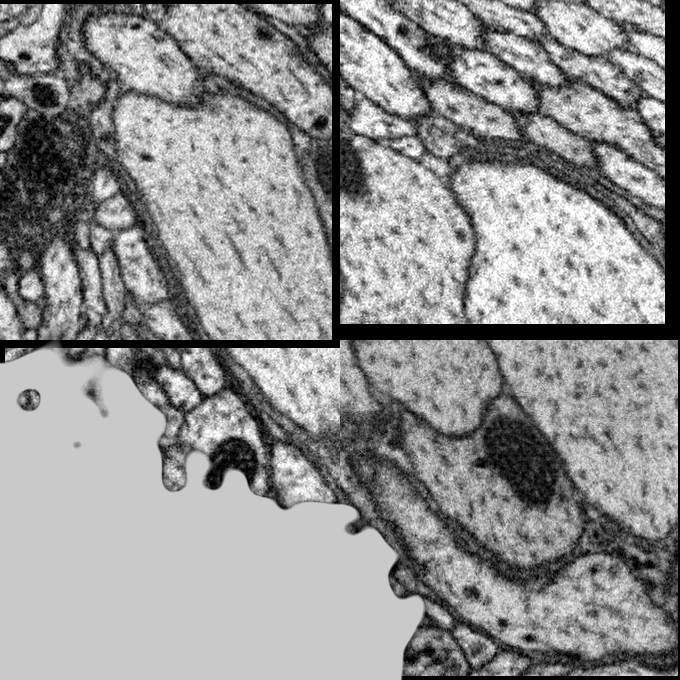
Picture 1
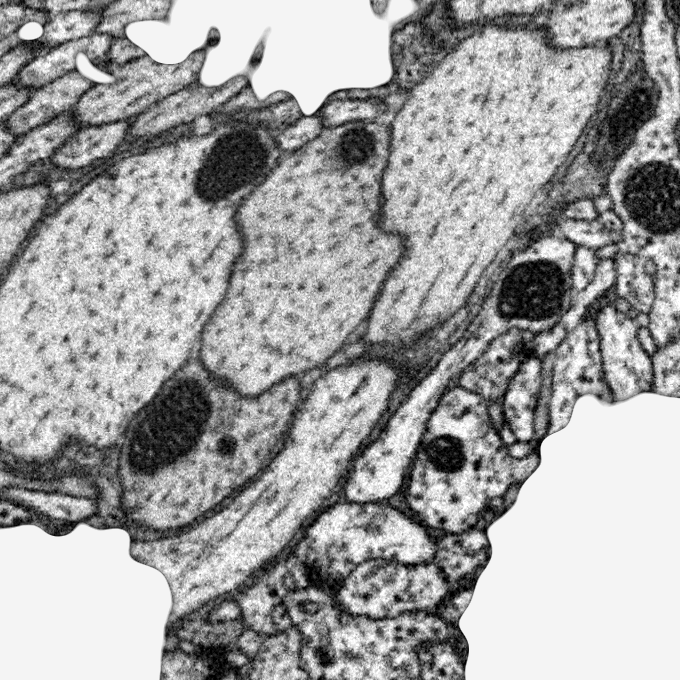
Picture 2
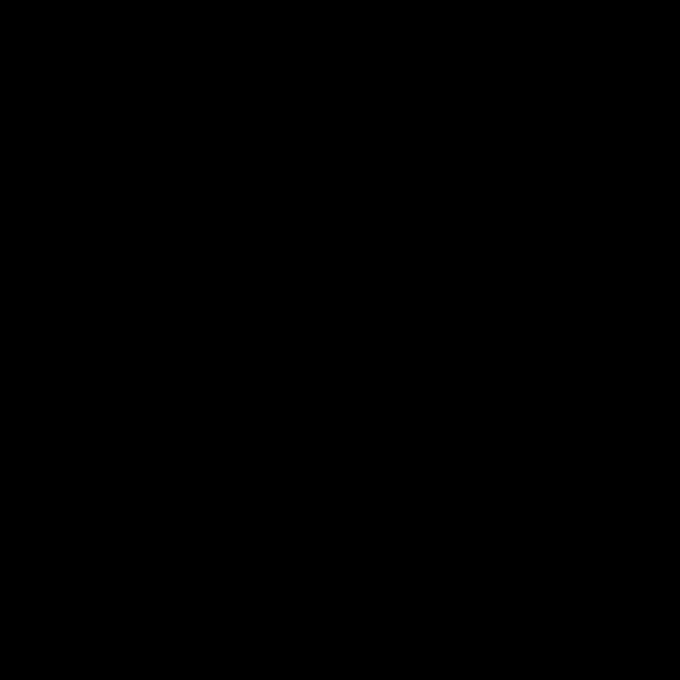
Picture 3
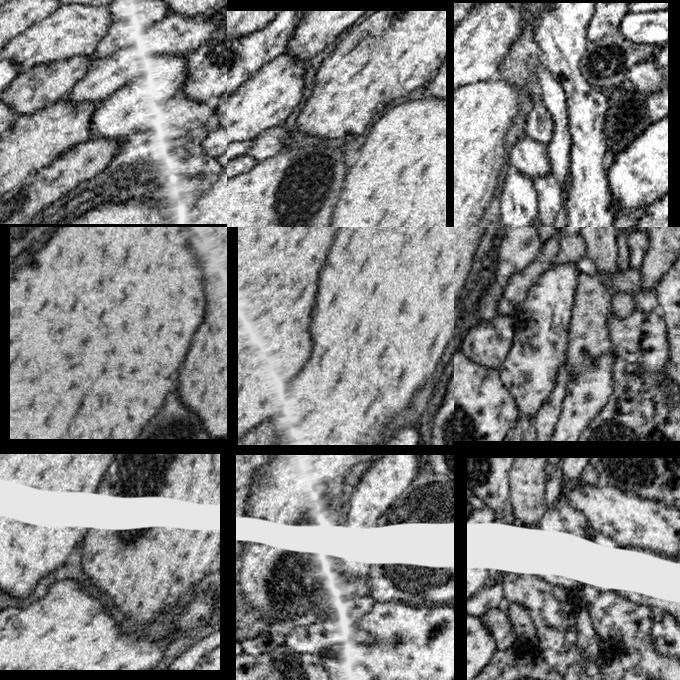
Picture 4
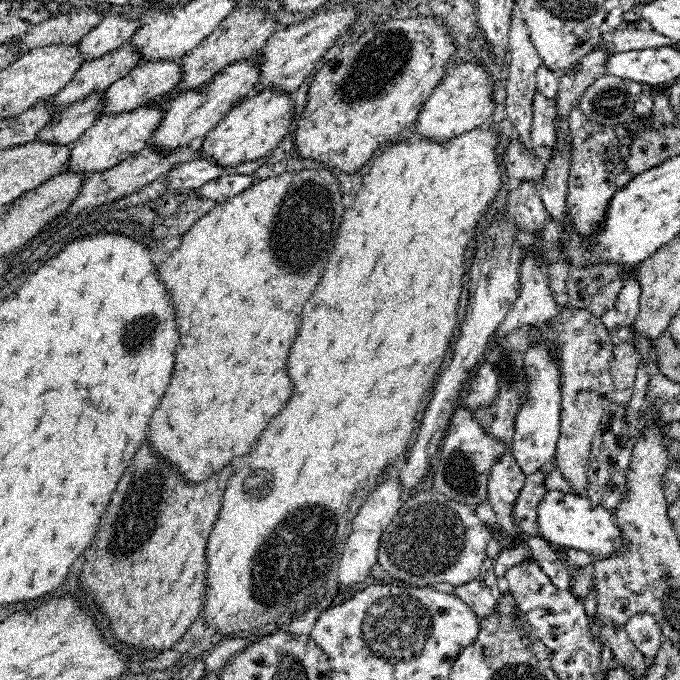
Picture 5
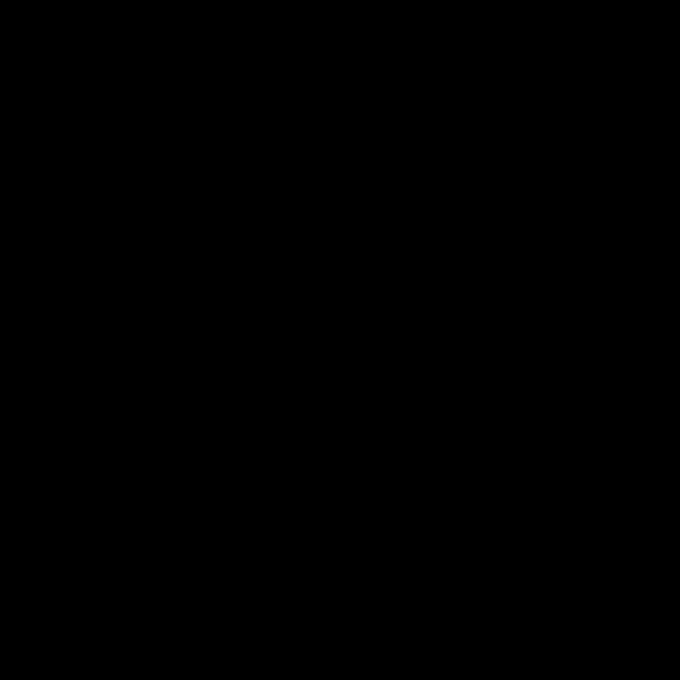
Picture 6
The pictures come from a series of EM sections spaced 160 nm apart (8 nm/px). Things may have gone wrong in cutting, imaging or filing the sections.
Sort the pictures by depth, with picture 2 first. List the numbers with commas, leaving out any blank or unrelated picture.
2, 1, 4, 5

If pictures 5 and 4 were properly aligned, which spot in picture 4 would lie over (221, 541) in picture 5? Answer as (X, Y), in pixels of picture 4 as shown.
(215, 548)

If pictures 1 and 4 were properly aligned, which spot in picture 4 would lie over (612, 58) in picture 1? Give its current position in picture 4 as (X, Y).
(58, 46)

